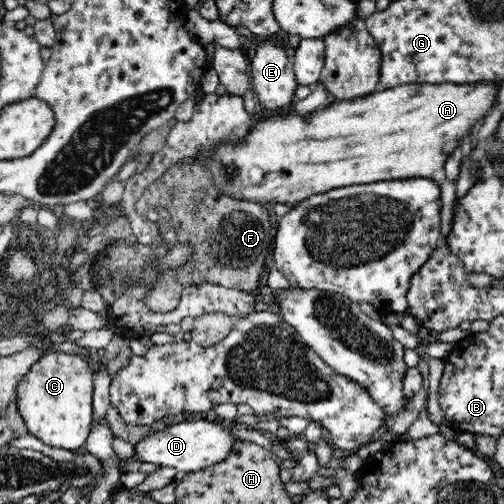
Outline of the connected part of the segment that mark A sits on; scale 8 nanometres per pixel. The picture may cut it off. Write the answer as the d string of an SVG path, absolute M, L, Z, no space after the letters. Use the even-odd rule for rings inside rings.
M494 78L487 83L422 83L400 85L388 90L378 90L354 101L328 104L310 117L295 113L281 114L276 118L261 119L240 145L222 145L216 153L200 156L195 162L203 164L214 177L222 193L237 200L254 203L297 204L314 194L353 185L370 185L374 182L410 178L426 178L436 182L440 194L440 245L448 246L447 236L452 229L456 184L448 181L445 163L448 156L458 150L472 126L482 122L496 107L502 80Z

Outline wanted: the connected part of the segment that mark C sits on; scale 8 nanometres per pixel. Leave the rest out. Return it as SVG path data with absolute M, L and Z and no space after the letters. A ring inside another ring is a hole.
M49 351L18 382L17 406L29 434L52 448L82 450L93 426L93 374L86 357Z

